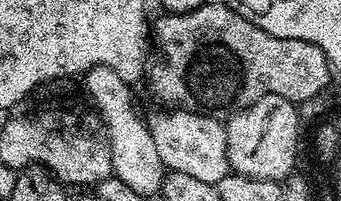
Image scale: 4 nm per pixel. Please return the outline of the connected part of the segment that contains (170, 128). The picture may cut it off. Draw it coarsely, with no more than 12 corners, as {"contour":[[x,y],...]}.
{"contour":[[196,110],[148,121],[169,172],[217,184],[231,169],[225,124]]}

